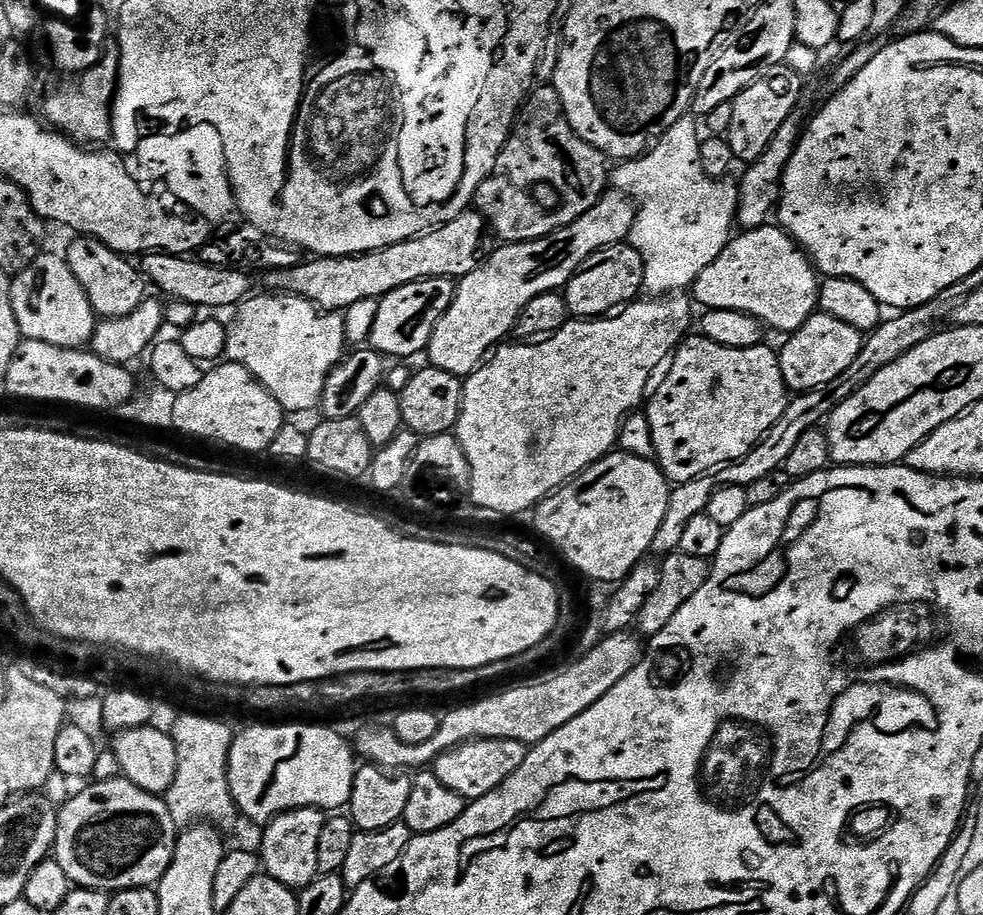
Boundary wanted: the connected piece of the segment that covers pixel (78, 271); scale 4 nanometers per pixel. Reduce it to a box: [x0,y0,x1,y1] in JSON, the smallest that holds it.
[66,234,146,320]

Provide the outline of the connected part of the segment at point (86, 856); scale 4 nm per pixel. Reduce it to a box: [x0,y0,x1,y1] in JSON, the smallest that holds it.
[54,778,178,893]

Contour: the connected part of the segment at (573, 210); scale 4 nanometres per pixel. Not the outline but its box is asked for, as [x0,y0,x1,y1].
[474,86,610,244]

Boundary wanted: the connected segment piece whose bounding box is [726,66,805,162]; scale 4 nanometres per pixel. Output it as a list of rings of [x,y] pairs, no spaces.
[[[777,66],[736,96],[731,103],[734,115],[730,117],[730,130],[726,139],[737,161],[757,160],[766,151],[778,134],[782,122],[797,111],[796,103],[800,100],[800,91],[803,90],[804,84],[805,81],[797,72],[786,66]]]

